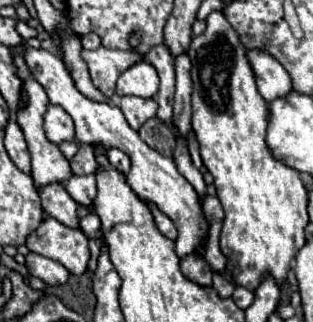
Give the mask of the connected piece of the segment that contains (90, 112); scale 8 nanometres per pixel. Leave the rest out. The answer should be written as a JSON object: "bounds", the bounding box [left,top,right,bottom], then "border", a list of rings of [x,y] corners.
{"bounds":[23,47,209,259],"border":[[[27,47],[23,53],[25,65],[31,71],[31,75],[35,77],[35,81],[39,81],[39,85],[45,89],[49,101],[53,105],[63,107],[71,119],[75,121],[75,131],[77,131],[77,139],[81,143],[89,143],[89,145],[101,145],[105,149],[109,147],[117,147],[123,153],[129,155],[131,159],[131,171],[125,175],[127,185],[143,199],[143,201],[153,201],[167,217],[171,217],[171,221],[175,223],[179,237],[175,241],[175,251],[177,255],[183,259],[187,255],[191,255],[197,245],[201,245],[207,237],[209,231],[209,223],[203,215],[203,207],[199,203],[199,197],[195,193],[195,189],[191,189],[191,185],[187,185],[187,181],[183,181],[183,177],[179,177],[179,171],[175,169],[173,159],[163,157],[161,153],[157,153],[155,149],[151,149],[137,131],[133,131],[127,123],[127,119],[123,117],[119,107],[107,105],[107,103],[97,103],[91,101],[87,97],[83,97],[77,89],[75,83],[71,81],[71,75],[67,73],[63,59],[53,55],[51,51],[45,49],[33,49]]]}

